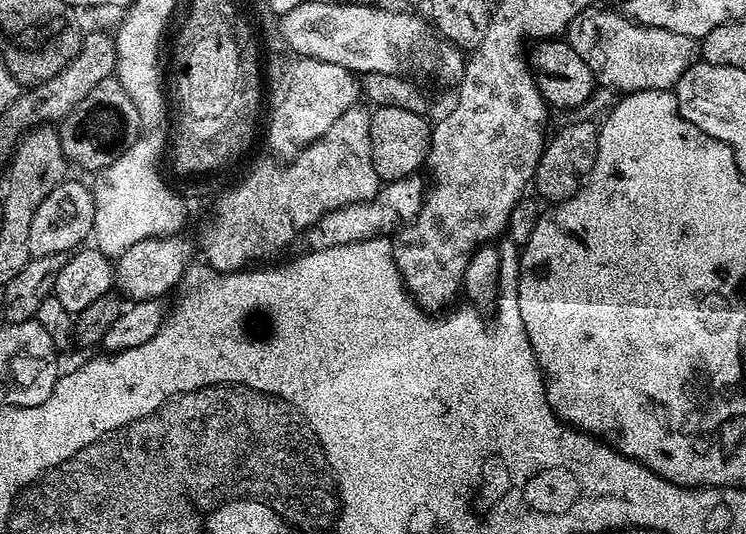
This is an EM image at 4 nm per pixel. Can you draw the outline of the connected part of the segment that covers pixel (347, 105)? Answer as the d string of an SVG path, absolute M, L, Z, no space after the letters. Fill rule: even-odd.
M307 58L297 59L296 62L298 67L291 71L279 92L276 92L275 127L268 146L284 162L291 160L315 140L320 140L322 134L326 134L326 130L330 130L330 126L346 114L346 110L357 107L362 96L357 73L334 66L334 62Z

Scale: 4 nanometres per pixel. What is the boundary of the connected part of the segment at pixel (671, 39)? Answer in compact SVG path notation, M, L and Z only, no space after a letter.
M599 6L586 8L572 19L566 33L568 45L574 50L574 54L578 54L578 58L582 58L582 62L586 62L586 66L590 66L597 85L601 89L617 88L617 93L620 94L642 90L675 89L678 78L686 74L690 65L697 63L697 41L686 34L674 34L674 30L662 30L638 24L619 11L616 12L607 12Z

